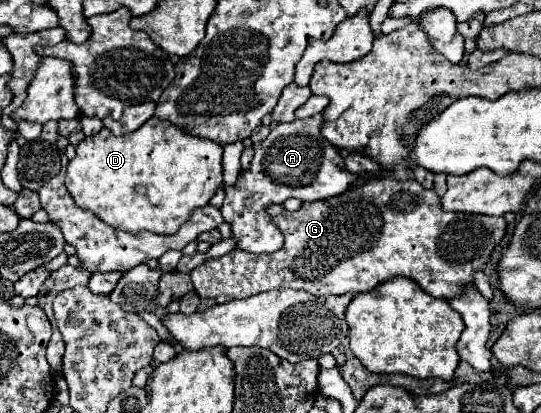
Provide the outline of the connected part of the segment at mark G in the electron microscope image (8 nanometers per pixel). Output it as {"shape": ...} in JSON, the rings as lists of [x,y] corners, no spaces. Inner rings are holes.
{"shape":[[[384,176],[384,178],[374,178],[362,186],[356,186],[340,196],[334,196],[334,198],[328,198],[328,200],[318,200],[318,202],[304,202],[298,210],[294,212],[288,212],[284,210],[282,214],[278,216],[272,216],[272,222],[278,226],[278,230],[282,232],[284,236],[284,244],[278,252],[272,252],[272,254],[252,254],[252,252],[244,252],[240,248],[232,250],[230,254],[222,256],[222,258],[210,258],[206,260],[204,264],[196,266],[192,272],[190,272],[190,278],[192,278],[192,284],[194,284],[194,290],[200,298],[214,298],[216,304],[224,304],[224,302],[230,302],[230,300],[240,300],[240,298],[248,298],[248,296],[254,296],[254,294],[260,294],[260,292],[266,292],[266,290],[282,290],[282,288],[292,288],[292,290],[306,290],[314,296],[326,296],[326,294],[346,294],[346,292],[352,292],[352,294],[360,294],[360,292],[370,292],[374,286],[394,278],[394,276],[404,276],[404,278],[412,278],[426,294],[434,296],[434,298],[454,298],[458,294],[462,294],[462,288],[464,284],[472,284],[472,276],[474,276],[474,270],[480,270],[488,260],[490,260],[490,252],[494,250],[496,244],[500,244],[500,240],[504,238],[504,232],[506,232],[506,220],[500,216],[500,218],[488,218],[488,216],[480,216],[480,214],[452,214],[452,212],[444,212],[440,210],[440,198],[436,196],[434,190],[424,190],[416,180],[406,180],[406,182],[398,182],[390,176]]]}

